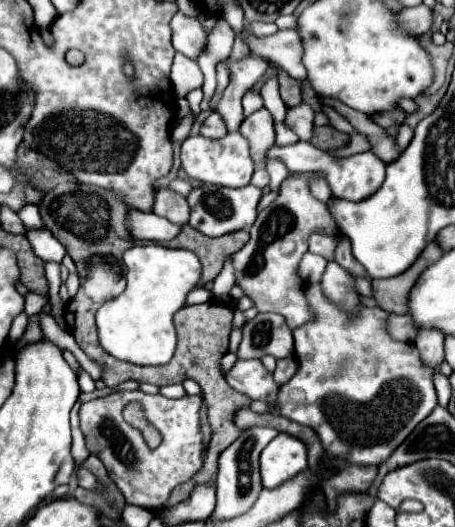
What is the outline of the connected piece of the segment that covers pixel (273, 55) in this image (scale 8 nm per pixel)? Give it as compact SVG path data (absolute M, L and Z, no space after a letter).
M298 29L276 31L270 37L244 35L244 31L234 31L234 35L248 45L252 55L270 61L272 67L286 71L290 77L306 79L306 69L302 65L302 41L298 37Z

